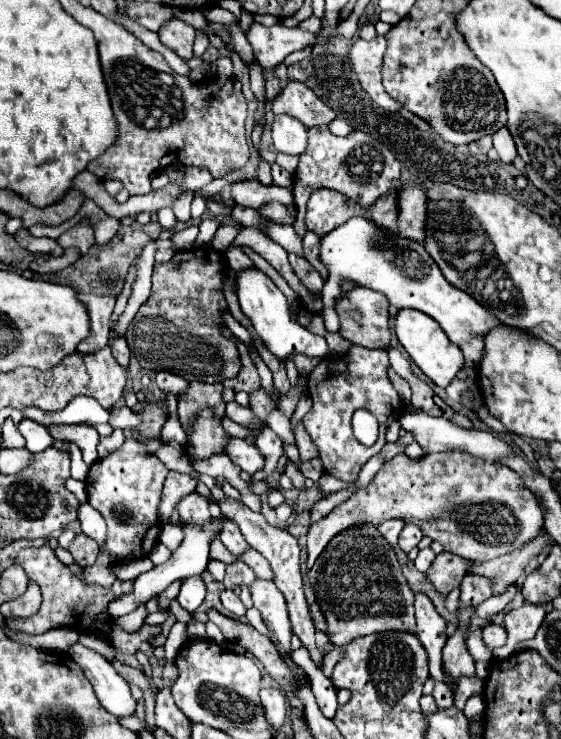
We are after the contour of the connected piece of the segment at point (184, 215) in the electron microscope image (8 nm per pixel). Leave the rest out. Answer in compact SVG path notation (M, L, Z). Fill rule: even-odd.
M188 190L188 192L182 192L172 204L172 210L174 210L174 214L180 222L190 220L190 202L192 202L192 198L194 198L194 194Z

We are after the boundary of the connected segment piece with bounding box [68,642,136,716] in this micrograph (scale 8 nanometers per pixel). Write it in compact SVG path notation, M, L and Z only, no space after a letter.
M74 642L70 648L70 658L82 668L88 676L90 684L96 688L96 696L100 704L114 716L130 716L134 714L136 700L130 694L126 680L114 670L114 666L98 652Z

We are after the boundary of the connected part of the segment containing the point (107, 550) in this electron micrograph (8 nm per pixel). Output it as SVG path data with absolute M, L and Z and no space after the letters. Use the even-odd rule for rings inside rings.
M136 436L124 440L124 444L116 450L110 452L108 456L96 460L90 466L88 478L86 478L86 492L88 492L88 502L94 506L106 520L107 539L104 547L100 548L100 556L94 566L84 568L84 578L88 584L98 584L98 586L112 586L114 574L110 572L110 558L116 560L132 560L132 558L144 558L150 554L154 544L158 542L160 536L160 520L158 520L158 502L160 502L160 492L168 474L168 470L163 463L158 460L156 454L150 454L146 448L144 440L138 440Z

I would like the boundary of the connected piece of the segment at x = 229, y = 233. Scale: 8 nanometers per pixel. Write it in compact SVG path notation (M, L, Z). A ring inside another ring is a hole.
M220 226L214 240L212 240L212 248L226 250L230 246L230 242L236 238L236 234L238 234L236 226Z

